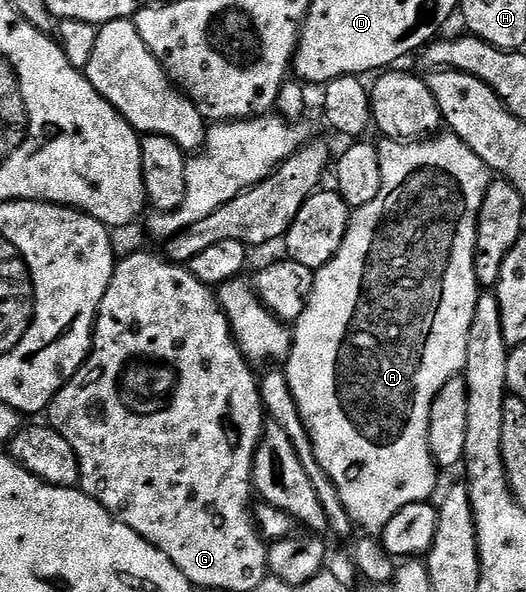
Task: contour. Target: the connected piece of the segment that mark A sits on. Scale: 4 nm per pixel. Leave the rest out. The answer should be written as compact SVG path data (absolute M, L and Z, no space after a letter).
M441 132L431 139L413 139L409 142L384 139L381 140L381 142L379 142L378 148L380 150L380 162L382 163L382 191L378 191L378 196L372 202L366 203L366 207L357 209L351 214L348 230L342 239L342 247L338 247L336 257L330 259L330 263L326 263L322 268L315 270L316 282L314 283L314 291L306 303L306 311L302 311L302 315L294 323L292 352L289 353L286 358L286 374L290 391L293 393L294 403L297 404L305 427L308 428L309 437L313 443L314 455L317 456L318 463L322 465L326 474L329 475L330 479L337 485L338 495L341 496L342 503L345 504L345 509L353 522L355 522L361 530L364 528L376 529L376 531L382 531L386 527L386 523L390 523L390 519L394 519L394 515L398 515L398 511L402 511L402 507L406 507L410 503L428 501L435 491L438 466L436 460L432 457L430 439L428 438L428 432L430 431L430 407L434 403L438 391L442 391L442 387L446 382L463 374L464 368L466 367L466 359L468 358L466 355L466 343L470 339L470 323L474 323L474 307L478 303L482 292L481 286L476 283L476 272L474 271L474 259L476 258L476 224L478 223L480 208L482 207L482 199L486 195L490 184L490 170L488 166L482 163L482 159L478 159L478 155L474 155L474 151L470 151L470 147L466 147L466 143L462 143L462 139L452 136L451 132Z

